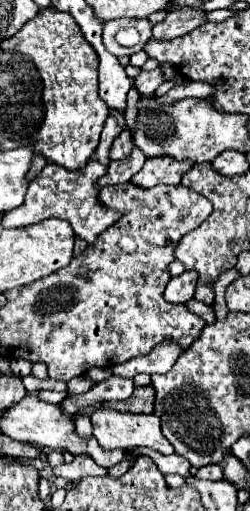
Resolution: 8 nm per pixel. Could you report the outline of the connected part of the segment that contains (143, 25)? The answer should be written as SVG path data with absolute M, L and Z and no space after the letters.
M111 19L103 25L103 45L115 57L141 51L151 37L149 19Z

